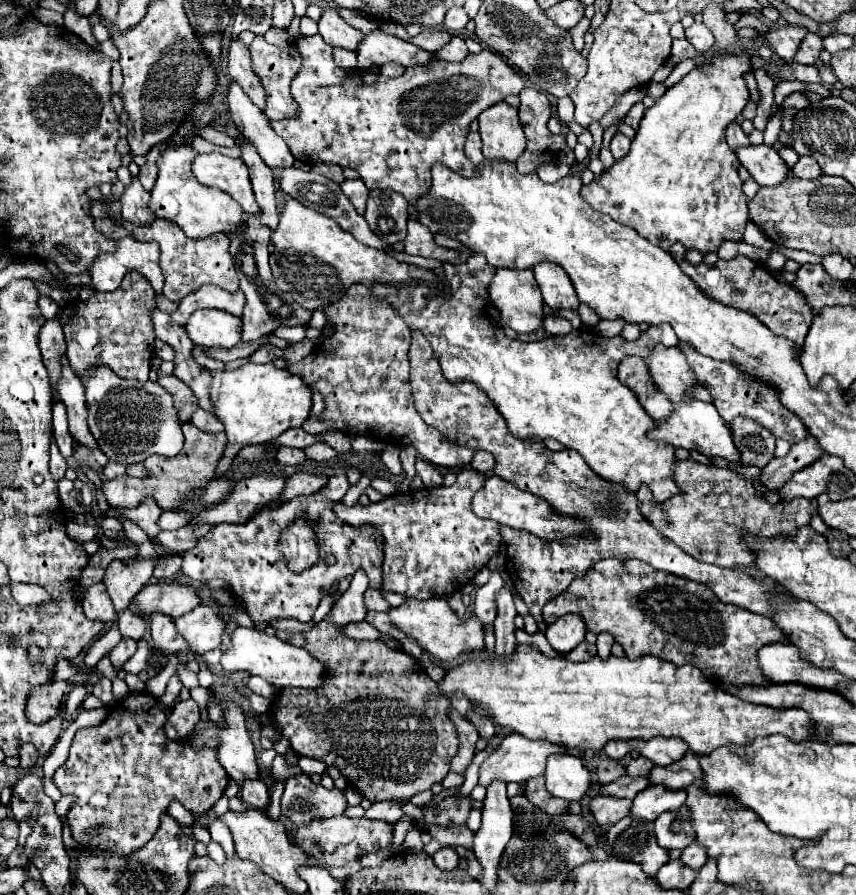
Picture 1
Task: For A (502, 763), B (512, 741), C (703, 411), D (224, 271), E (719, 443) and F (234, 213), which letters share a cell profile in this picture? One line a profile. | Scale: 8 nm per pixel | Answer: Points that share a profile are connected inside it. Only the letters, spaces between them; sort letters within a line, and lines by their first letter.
A B
C E
D
F

